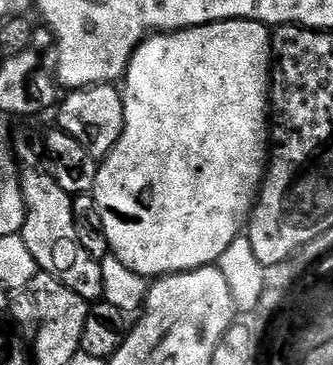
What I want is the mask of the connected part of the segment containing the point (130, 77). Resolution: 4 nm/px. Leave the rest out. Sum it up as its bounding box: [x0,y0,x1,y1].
[92,18,272,280]

